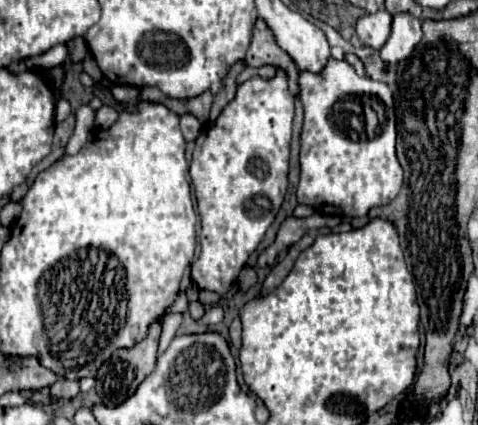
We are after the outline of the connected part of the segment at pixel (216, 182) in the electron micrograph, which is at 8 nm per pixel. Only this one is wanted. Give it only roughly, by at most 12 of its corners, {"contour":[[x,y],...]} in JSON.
{"contour":[[287,74],[239,86],[195,140],[201,252],[225,294],[287,192]]}

